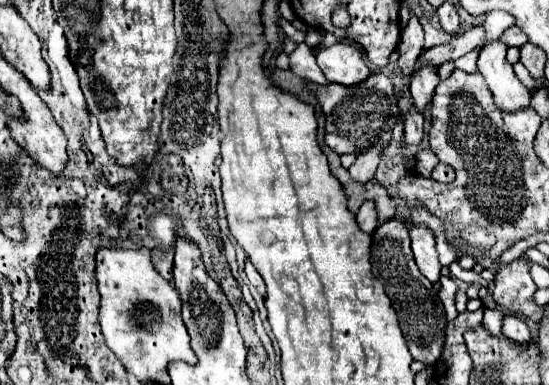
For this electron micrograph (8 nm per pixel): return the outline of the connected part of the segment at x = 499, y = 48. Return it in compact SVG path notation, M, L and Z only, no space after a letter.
M494 40L482 48L478 70L486 78L498 110L520 112L530 106L530 92L516 78L512 64L506 60L506 46L500 40Z

